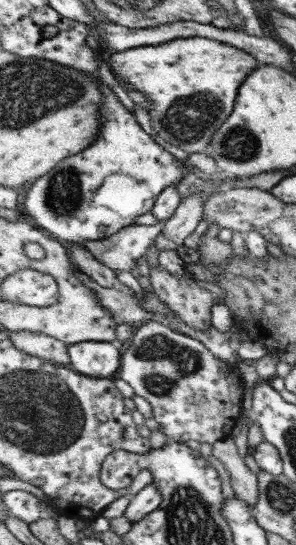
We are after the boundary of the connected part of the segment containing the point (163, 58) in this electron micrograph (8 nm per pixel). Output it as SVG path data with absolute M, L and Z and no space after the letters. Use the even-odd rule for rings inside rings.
M202 36L132 48L105 58L117 80L128 81L153 101L150 125L156 134L186 153L205 152L220 125L232 114L246 76L260 68L256 56Z

